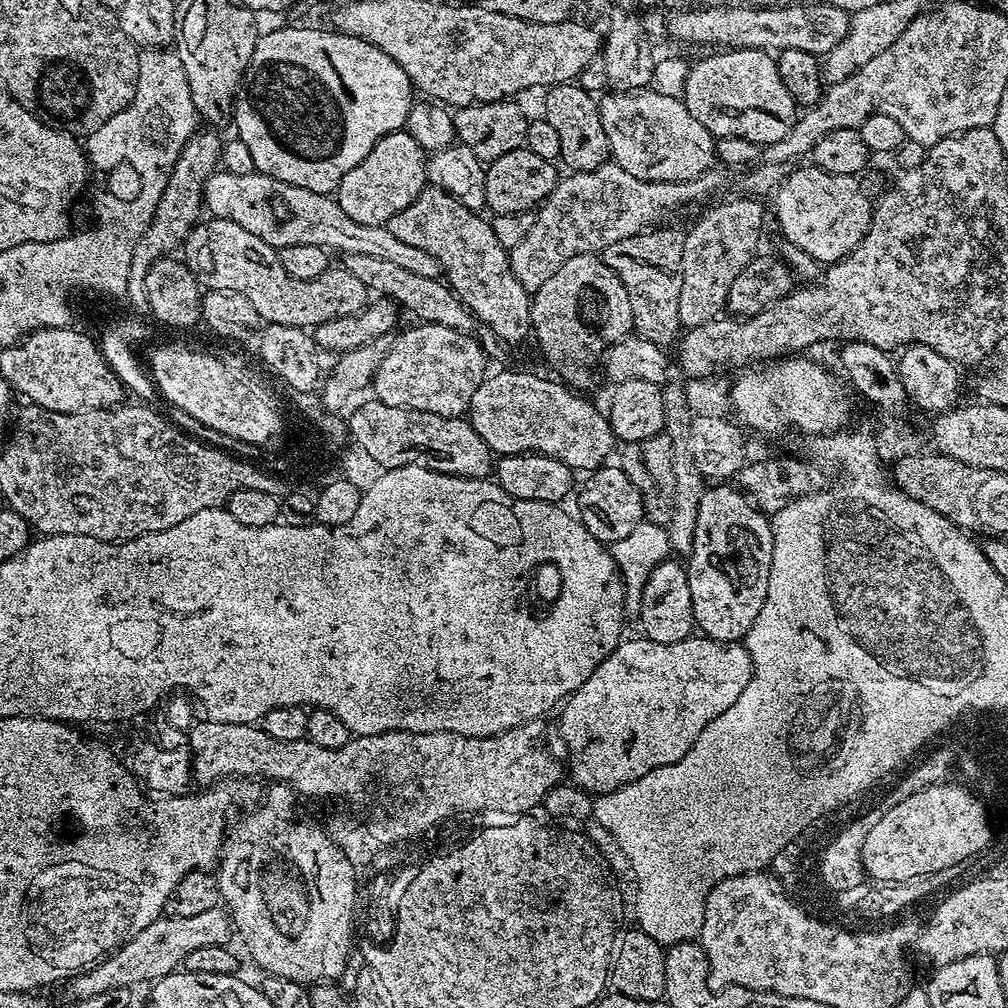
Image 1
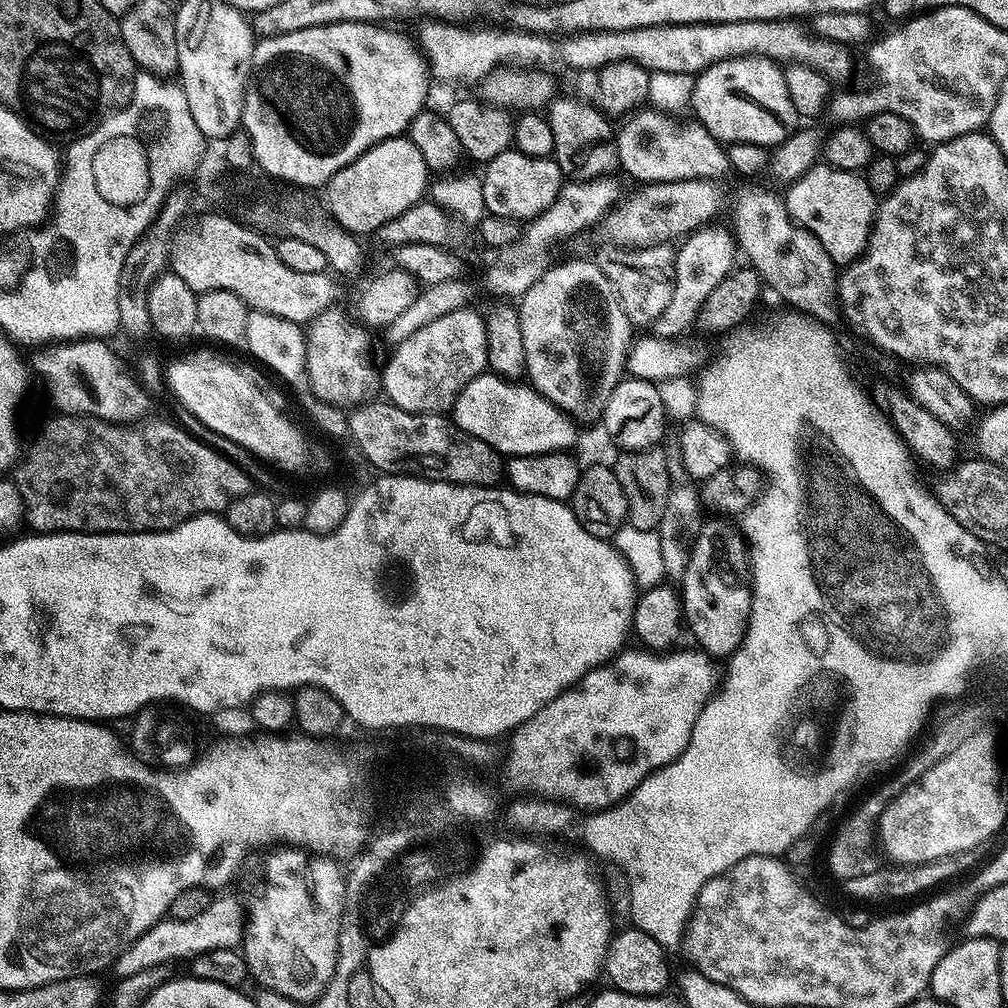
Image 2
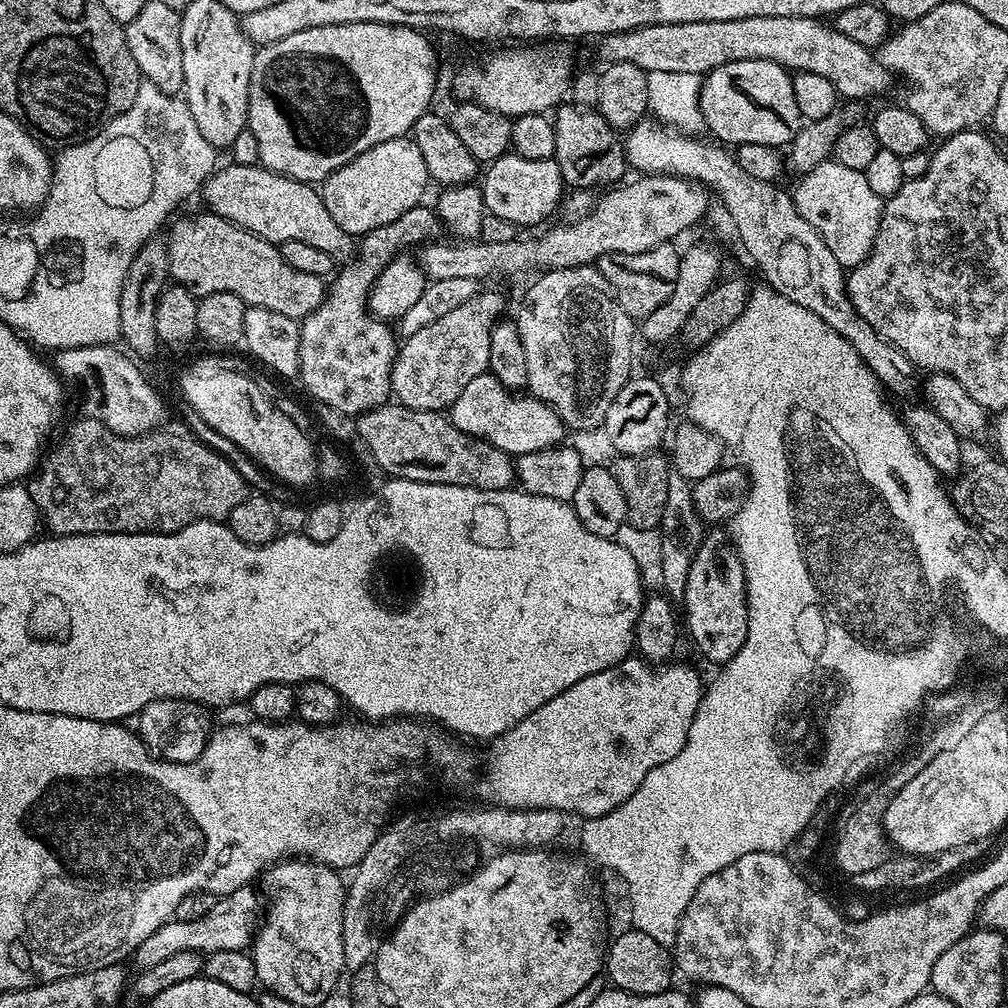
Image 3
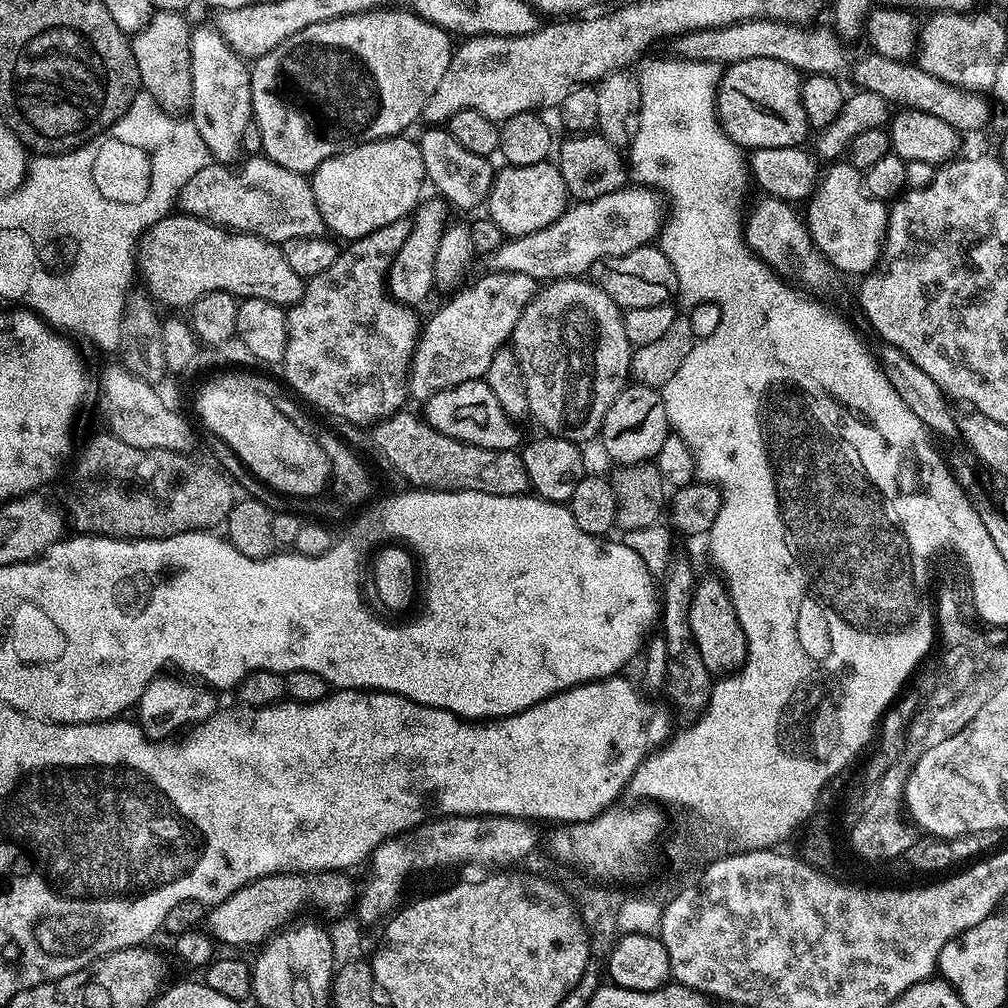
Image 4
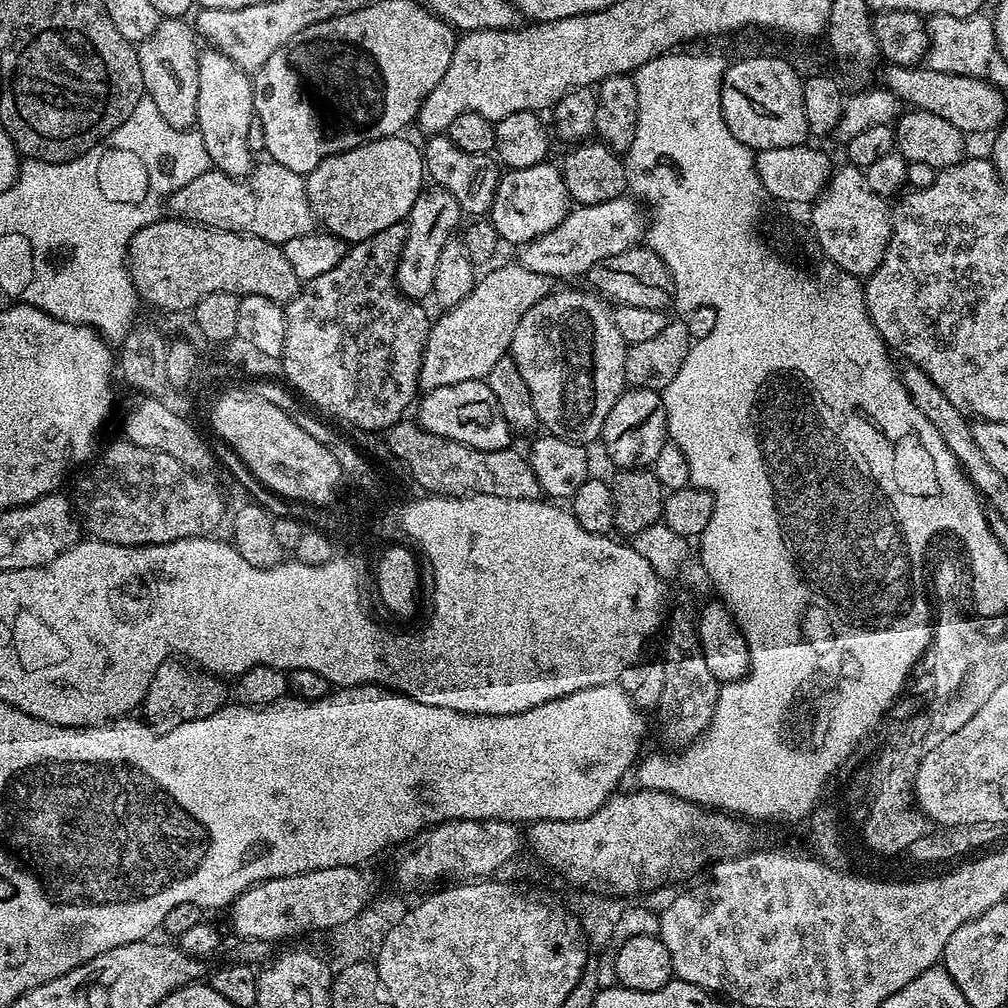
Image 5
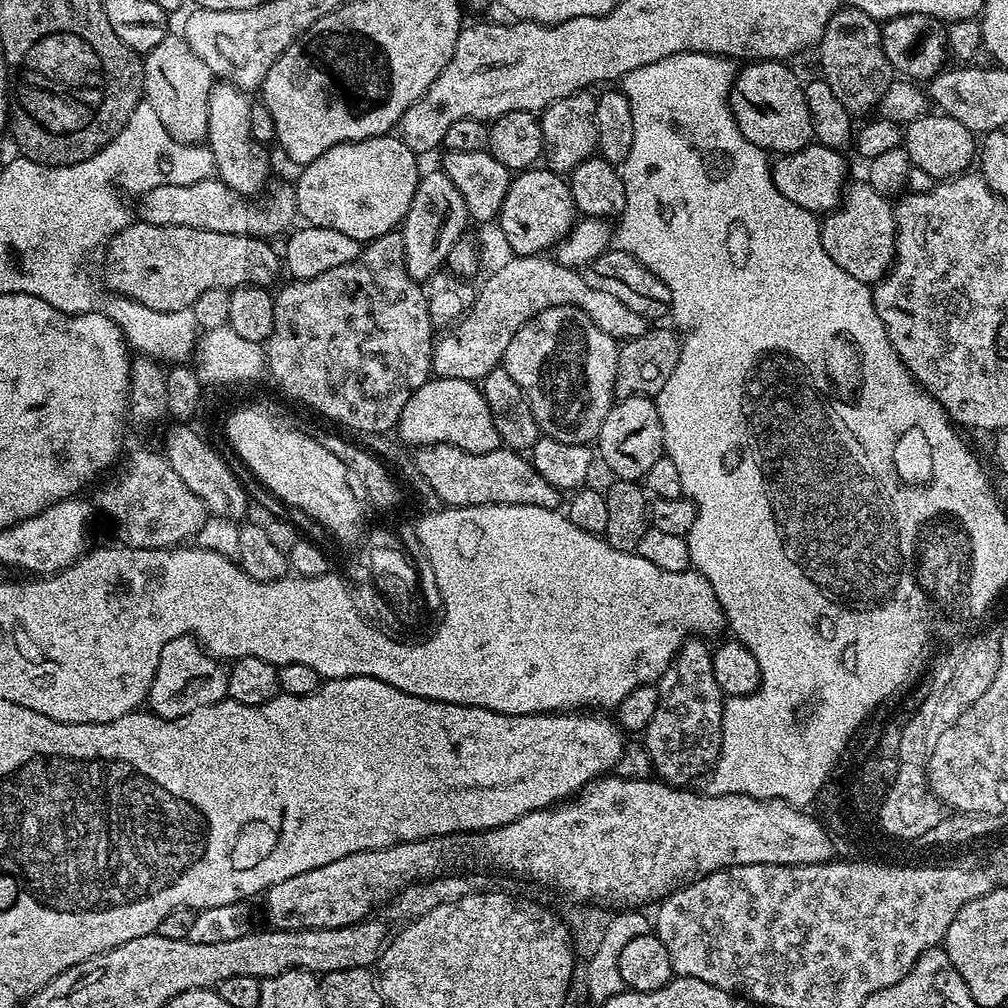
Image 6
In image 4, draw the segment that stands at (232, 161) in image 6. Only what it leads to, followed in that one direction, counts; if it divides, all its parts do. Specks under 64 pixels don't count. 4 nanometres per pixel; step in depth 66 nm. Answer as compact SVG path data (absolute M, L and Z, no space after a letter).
M202 24L200 26L195 25L193 27L191 36L191 104L190 109L190 119L192 125L198 130L198 134L202 134L202 142L206 142L208 147L208 155L213 161L216 162L232 162L237 159L236 155L241 155L241 142L242 134L245 133L246 126L253 123L254 117L252 114L252 81L251 81L251 71L249 65L245 62L245 59L233 50L231 46L225 40L223 34L215 25Z

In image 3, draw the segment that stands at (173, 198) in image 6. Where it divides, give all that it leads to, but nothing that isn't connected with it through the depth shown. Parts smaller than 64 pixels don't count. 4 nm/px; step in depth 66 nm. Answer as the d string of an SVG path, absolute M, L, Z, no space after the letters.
M233 162L217 167L212 175L204 181L202 193L208 203L207 211L213 216L222 216L225 220L236 224L239 228L245 228L255 236L269 240L272 244L280 245L282 242L307 242L310 246L318 246L325 254L330 254L333 262L347 262L352 259L358 244L350 233L342 230L334 218L330 218L330 210L326 210L326 202L319 191L316 192L307 180L295 180L284 176L281 172L271 172L261 163L252 165L240 165Z

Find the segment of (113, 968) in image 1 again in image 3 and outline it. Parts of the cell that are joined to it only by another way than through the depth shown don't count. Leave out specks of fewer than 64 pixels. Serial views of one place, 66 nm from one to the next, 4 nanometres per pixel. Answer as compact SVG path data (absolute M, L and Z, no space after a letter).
M245 886L234 890L229 896L219 897L216 905L206 910L202 918L194 918L194 922L169 920L158 930L154 930L154 934L150 934L150 938L146 938L142 946L136 948L134 961L136 960L137 965L135 967L140 970L153 968L158 966L158 962L163 962L166 958L173 957L174 954L182 954L182 950L194 950L201 954L218 950L245 951L251 945L258 927L254 889L255 887Z

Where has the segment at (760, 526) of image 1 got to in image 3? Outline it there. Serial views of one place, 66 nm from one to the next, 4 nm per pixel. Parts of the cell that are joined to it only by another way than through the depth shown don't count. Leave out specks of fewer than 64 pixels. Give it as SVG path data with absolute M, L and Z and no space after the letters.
M720 530L709 531L696 551L682 601L682 620L688 623L697 650L716 666L727 664L746 642L748 593L744 591L744 567L735 547L726 542L725 533L723 536Z

